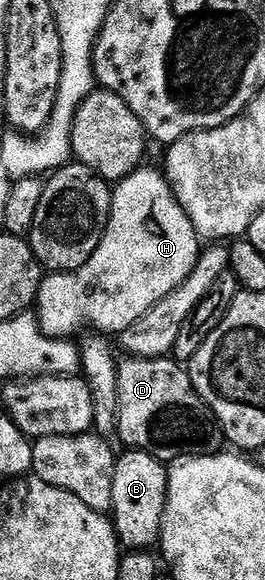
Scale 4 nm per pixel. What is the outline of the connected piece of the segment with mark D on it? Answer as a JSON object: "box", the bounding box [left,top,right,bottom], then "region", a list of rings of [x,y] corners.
{"box":[118,358,222,465],"region":[[[125,358],[125,363],[119,364],[118,373],[118,417],[119,442],[124,442],[125,448],[133,451],[145,451],[168,465],[172,460],[182,455],[206,455],[217,450],[222,443],[222,432],[211,409],[204,404],[202,397],[194,389],[192,378],[187,370],[177,363],[175,358],[138,359]]]}

